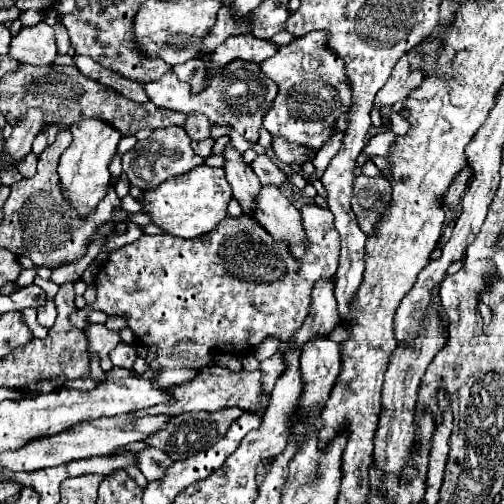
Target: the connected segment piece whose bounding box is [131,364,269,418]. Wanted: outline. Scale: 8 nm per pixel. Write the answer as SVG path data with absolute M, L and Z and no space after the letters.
M207 366L207 368L201 368L199 374L189 380L189 382L183 382L179 386L171 386L169 388L169 394L173 396L171 402L163 402L163 404L155 404L155 406L149 406L147 410L141 410L141 412L131 412L135 418L141 418L141 416L155 416L155 414L165 414L165 416L179 416L183 412L193 412L193 410L207 410L207 412L215 412L215 410L221 410L221 408L231 408L231 406L237 406L241 410L249 410L253 408L253 404L269 404L269 396L261 396L261 372L255 370L255 372L231 372L227 368L221 368L221 366Z

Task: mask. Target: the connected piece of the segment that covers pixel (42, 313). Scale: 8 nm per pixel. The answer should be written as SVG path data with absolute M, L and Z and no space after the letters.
M47 300L43 306L37 308L37 320L41 326L51 328L55 324L55 318L57 318L57 310L55 310L53 300Z

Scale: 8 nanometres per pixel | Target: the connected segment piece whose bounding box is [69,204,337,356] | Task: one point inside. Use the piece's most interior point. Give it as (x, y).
(230, 289)

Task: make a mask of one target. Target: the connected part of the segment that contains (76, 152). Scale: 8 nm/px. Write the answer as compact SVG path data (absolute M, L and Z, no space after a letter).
M79 120L71 128L73 142L63 152L59 160L57 174L61 178L61 192L65 200L71 204L73 210L77 210L79 216L87 216L97 208L97 204L105 198L111 174L107 170L113 154L117 152L117 144L121 140L121 134L115 128L109 128L103 120Z

